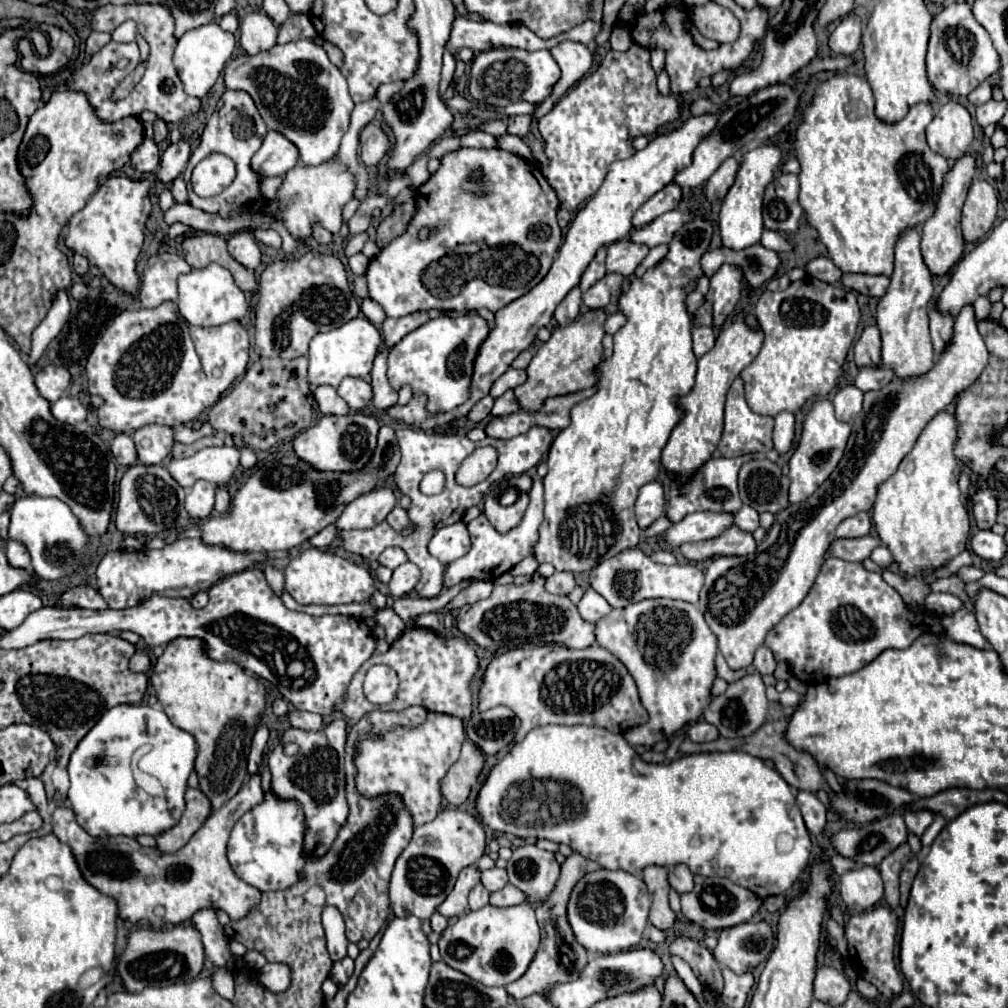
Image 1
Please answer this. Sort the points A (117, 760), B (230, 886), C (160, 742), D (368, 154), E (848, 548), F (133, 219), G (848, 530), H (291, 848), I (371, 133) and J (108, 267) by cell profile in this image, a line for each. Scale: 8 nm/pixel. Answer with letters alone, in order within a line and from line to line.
A C
B
D I
E
F J
G
H

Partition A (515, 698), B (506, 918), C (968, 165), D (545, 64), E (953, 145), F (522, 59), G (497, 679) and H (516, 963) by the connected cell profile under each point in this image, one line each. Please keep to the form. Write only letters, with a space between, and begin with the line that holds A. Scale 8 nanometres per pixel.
A G
B H
C
D F
E

